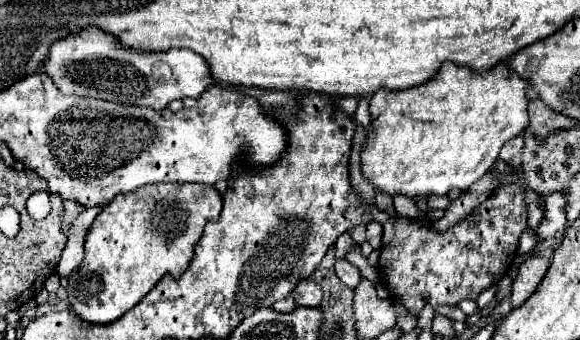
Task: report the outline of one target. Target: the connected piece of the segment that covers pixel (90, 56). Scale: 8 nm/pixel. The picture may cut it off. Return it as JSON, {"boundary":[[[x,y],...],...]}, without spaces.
{"boundary":[[[97,26],[83,30],[81,34],[69,34],[61,42],[51,44],[43,62],[43,72],[55,82],[65,96],[99,98],[109,102],[165,108],[175,98],[199,98],[203,90],[215,82],[209,78],[205,60],[191,50],[165,50],[157,54],[141,54],[141,50],[125,50],[117,46],[109,34],[101,34]]]}

